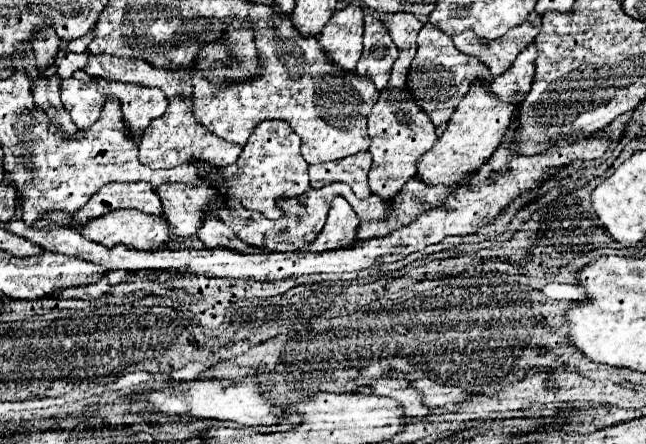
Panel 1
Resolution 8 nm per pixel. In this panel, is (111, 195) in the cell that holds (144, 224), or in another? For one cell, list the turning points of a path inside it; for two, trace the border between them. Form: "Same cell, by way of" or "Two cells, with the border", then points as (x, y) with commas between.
Two cells, with the border (76, 229), (82, 224), (92, 221), (94, 218), (103, 217), (103, 215), (117, 209), (134, 209), (151, 215), (162, 215)

